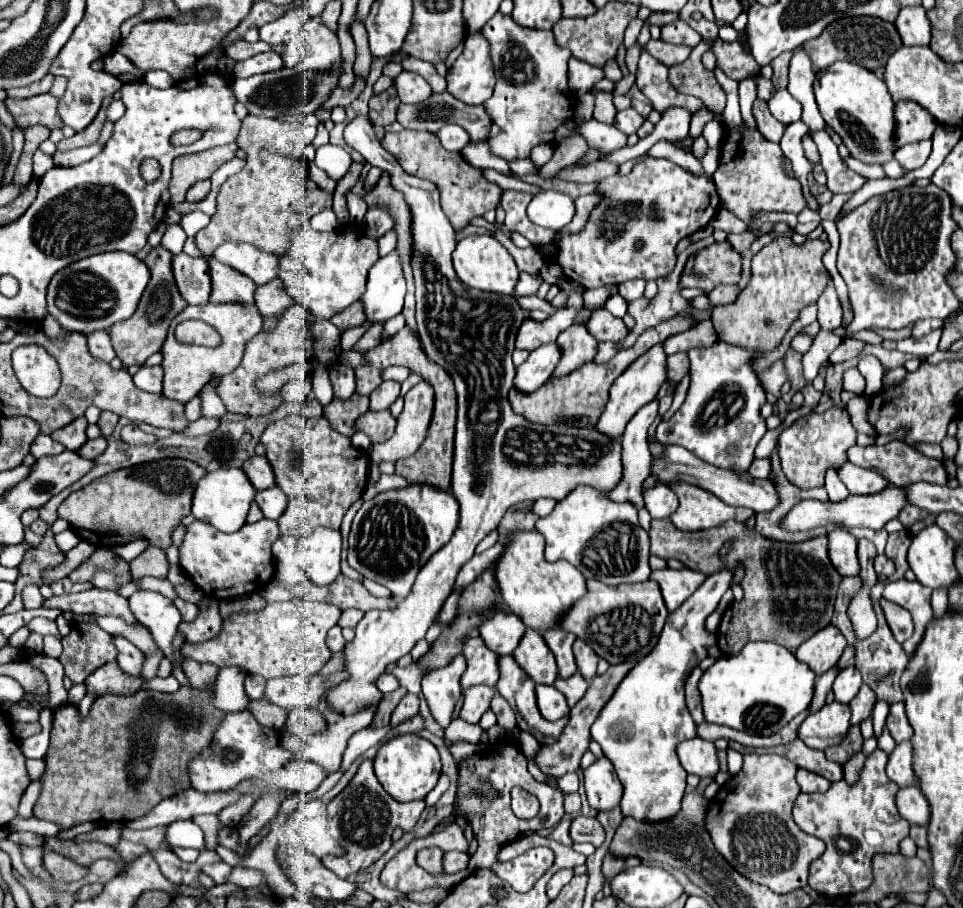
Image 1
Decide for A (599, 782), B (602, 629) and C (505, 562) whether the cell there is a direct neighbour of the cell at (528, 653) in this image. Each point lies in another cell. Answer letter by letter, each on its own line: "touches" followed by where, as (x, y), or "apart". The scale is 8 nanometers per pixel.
A: apart
B: apart
C: touches (548, 647)

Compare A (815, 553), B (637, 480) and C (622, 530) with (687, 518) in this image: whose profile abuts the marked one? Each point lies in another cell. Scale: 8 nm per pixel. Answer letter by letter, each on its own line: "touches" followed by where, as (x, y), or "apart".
A: touches (705, 529)
B: apart
C: apart

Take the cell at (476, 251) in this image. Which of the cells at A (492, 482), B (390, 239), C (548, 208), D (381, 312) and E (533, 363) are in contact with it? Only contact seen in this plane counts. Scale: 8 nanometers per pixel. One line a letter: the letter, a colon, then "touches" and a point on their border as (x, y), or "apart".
A: touches (470, 286)
B: apart
C: apart
D: apart
E: apart

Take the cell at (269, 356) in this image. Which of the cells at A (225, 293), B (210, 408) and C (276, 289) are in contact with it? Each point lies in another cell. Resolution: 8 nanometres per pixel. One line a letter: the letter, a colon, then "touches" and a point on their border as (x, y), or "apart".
A: apart
B: touches (220, 400)
C: touches (286, 308)

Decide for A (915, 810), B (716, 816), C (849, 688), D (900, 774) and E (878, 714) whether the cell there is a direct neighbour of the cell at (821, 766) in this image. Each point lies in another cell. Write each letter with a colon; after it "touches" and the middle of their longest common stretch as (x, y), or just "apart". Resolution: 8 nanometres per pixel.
A: apart
B: touches (784, 757)
C: apart
D: apart
E: apart

